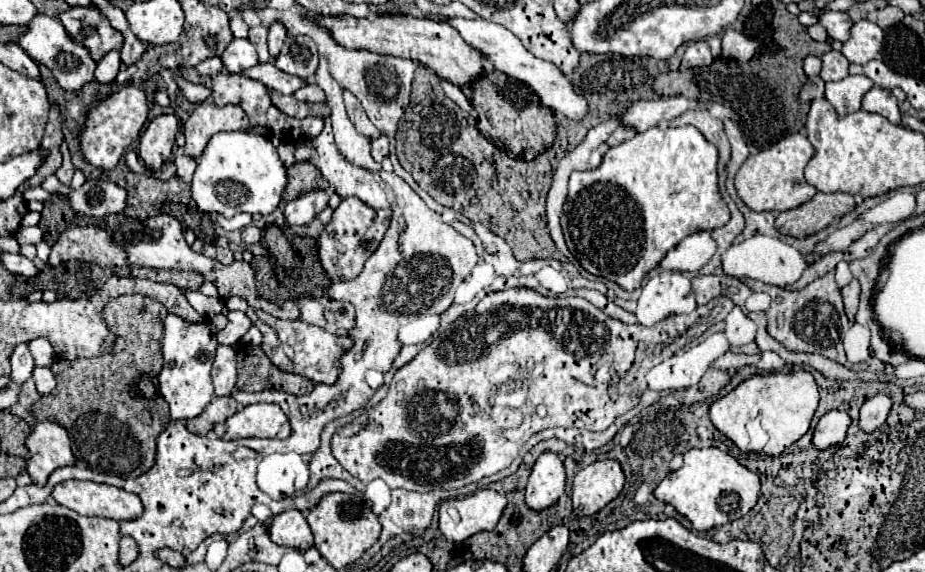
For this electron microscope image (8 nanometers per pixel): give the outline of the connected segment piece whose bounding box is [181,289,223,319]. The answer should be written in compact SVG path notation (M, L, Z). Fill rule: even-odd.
M181 289L181 293L185 295L185 299L191 303L191 307L203 315L203 317L213 317L217 313L221 313L223 309L223 301L221 299L213 299L213 297L205 297L199 291L189 291L189 289Z

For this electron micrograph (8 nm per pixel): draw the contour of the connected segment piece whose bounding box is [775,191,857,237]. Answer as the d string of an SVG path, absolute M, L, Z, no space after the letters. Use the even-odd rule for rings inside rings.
M817 191L813 199L797 209L789 209L777 215L775 227L783 235L807 237L841 219L855 207L855 197L849 193L821 193Z

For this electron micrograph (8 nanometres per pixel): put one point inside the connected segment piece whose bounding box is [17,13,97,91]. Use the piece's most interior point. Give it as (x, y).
(44, 39)

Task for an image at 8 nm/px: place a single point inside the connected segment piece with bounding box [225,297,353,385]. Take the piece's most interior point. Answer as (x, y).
(297, 347)

